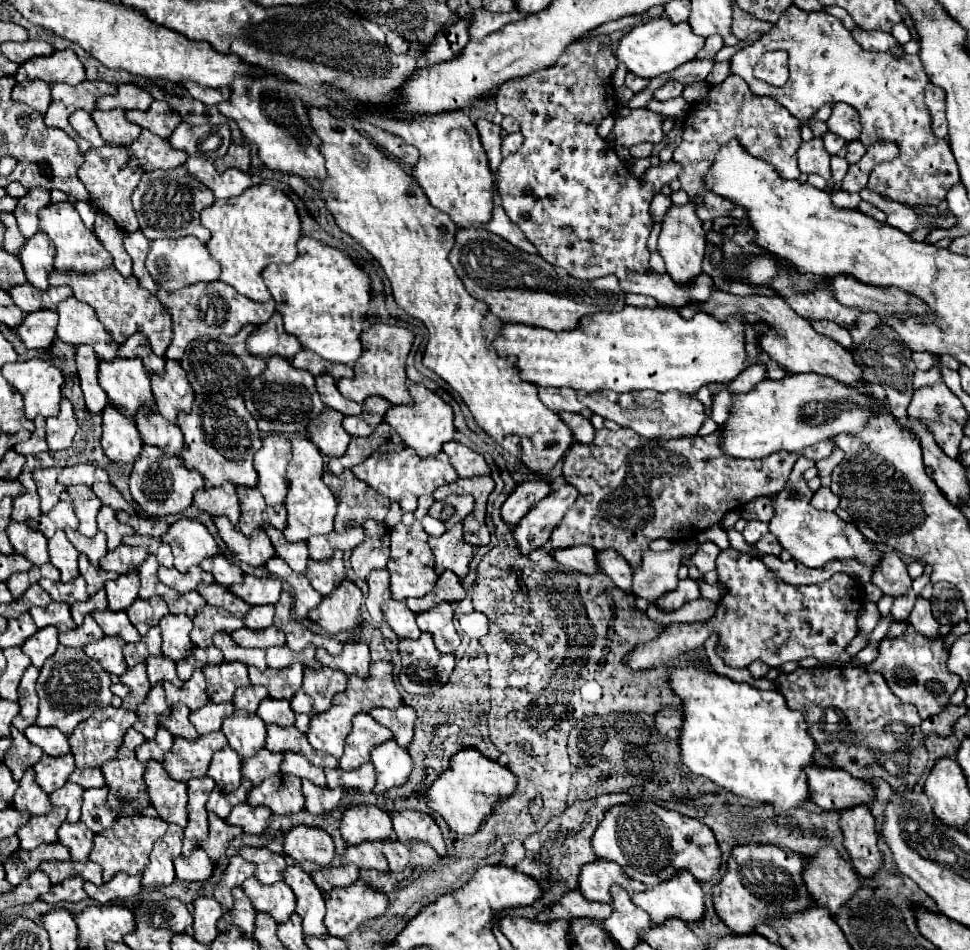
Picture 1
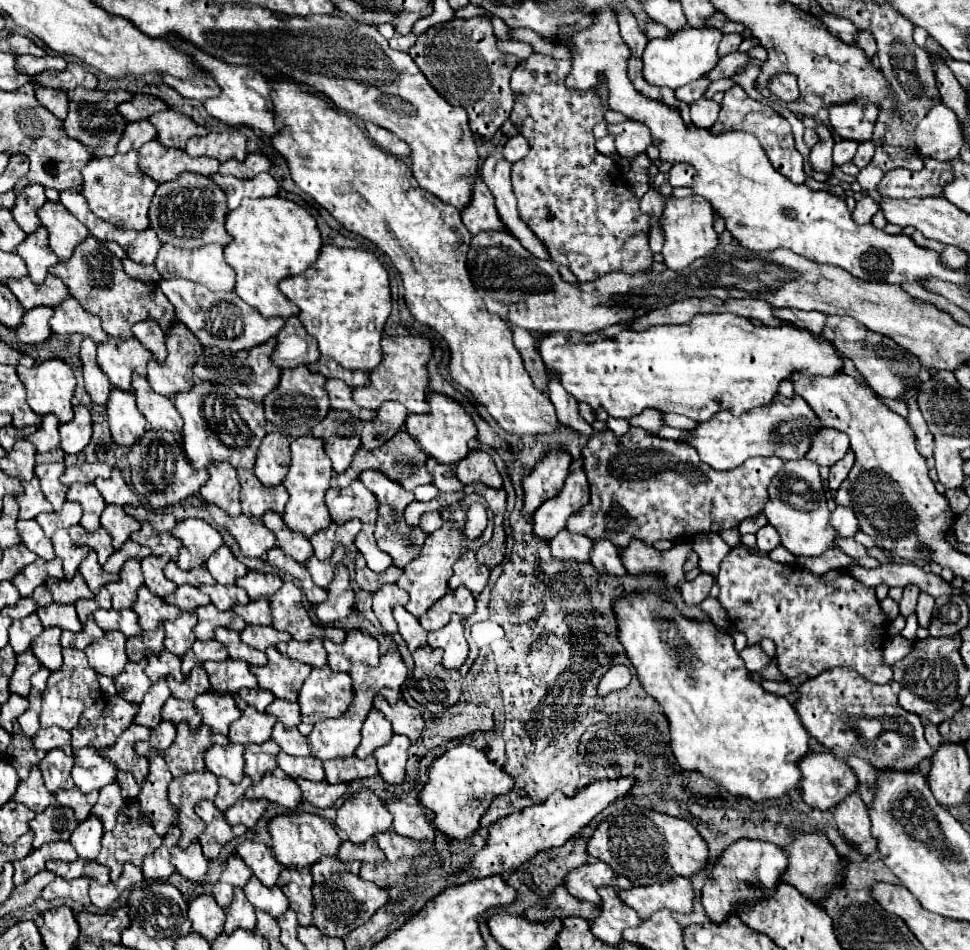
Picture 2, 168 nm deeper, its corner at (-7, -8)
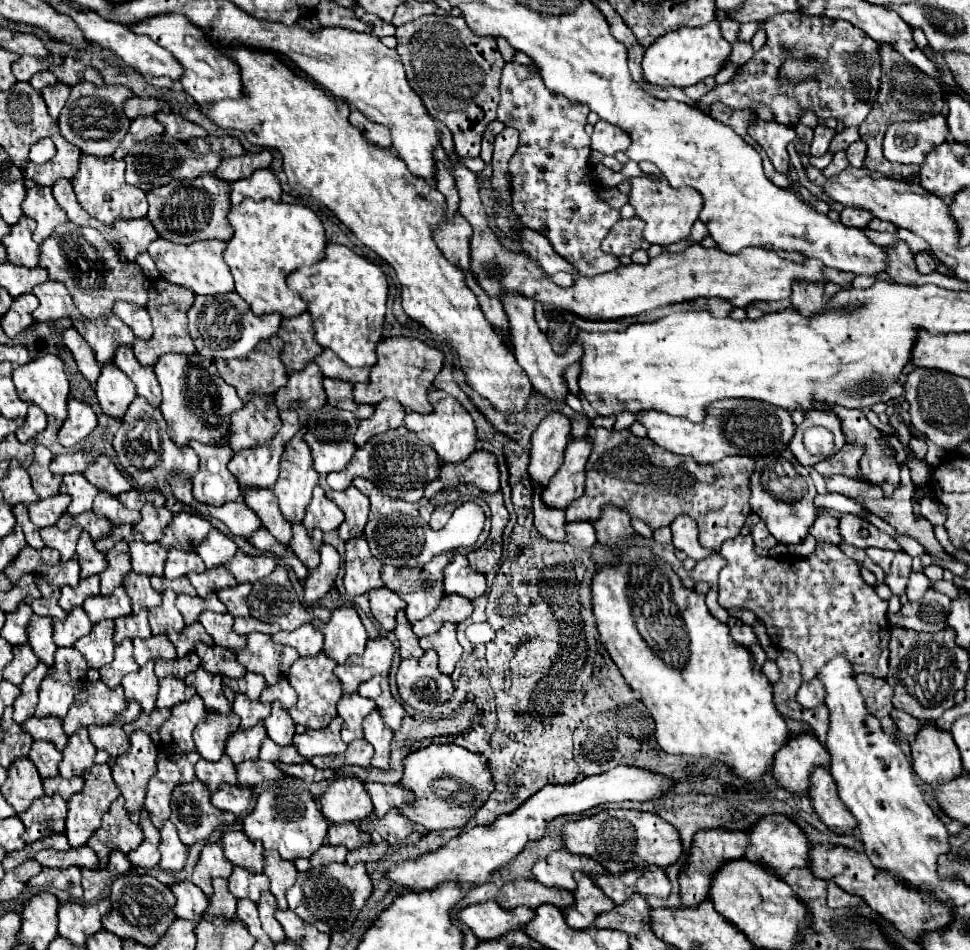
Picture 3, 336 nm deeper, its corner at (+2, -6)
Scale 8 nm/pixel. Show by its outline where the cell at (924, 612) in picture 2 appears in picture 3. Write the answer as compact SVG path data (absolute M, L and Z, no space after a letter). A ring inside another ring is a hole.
M910 572L910 580L906 586L906 594L910 602L920 600L920 596L924 596L924 592L930 588L930 580L924 576L924 572Z

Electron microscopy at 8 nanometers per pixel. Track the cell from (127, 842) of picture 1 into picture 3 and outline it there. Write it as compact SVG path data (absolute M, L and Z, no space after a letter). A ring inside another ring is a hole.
M116 798L110 806L110 810L102 816L102 826L90 836L88 846L98 854L100 868L106 868L108 856L114 848L120 848L124 854L134 850L140 840L144 838L138 824L128 820L124 798Z

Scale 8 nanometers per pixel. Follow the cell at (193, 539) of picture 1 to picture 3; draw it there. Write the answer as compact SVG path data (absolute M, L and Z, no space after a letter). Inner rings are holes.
M178 512L174 514L172 522L162 530L164 536L160 544L164 548L180 548L194 552L196 546L208 536L212 524L208 518L202 518L200 514L190 514L190 512Z

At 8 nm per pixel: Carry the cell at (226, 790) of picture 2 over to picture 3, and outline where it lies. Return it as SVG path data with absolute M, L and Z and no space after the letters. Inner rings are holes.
M224 754L218 762L208 762L208 760L200 760L196 764L196 778L200 782L204 782L210 792L214 792L222 782L236 782L236 768L232 764L232 760Z

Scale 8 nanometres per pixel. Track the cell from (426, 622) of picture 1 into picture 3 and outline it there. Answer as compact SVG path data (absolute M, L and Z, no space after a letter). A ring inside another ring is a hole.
M442 624L442 628L438 632L420 638L420 646L422 646L422 650L436 650L436 654L440 658L438 668L446 676L450 676L454 672L454 666L462 656L462 646L456 640L454 624Z

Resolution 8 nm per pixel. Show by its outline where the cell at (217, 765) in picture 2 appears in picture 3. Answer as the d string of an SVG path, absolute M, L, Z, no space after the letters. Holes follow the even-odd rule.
M206 710L206 716L194 728L194 744L204 760L220 760L224 754L224 744L228 736L240 726L240 718L236 714L220 714L214 710Z

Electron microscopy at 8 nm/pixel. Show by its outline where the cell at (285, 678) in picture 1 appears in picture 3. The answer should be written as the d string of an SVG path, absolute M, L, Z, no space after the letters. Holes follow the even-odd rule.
M252 632L248 634L246 646L236 654L236 658L250 672L258 672L268 684L274 684L276 680L288 676L288 668L300 658L300 654L294 648L274 644L268 634Z

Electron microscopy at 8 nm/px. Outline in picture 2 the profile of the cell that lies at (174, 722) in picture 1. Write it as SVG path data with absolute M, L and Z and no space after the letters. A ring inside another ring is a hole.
M169 698L169 702L165 702L161 716L163 716L163 720L175 722L175 724L187 722L191 730L197 730L201 724L201 718L197 718L193 702L181 702L177 698Z

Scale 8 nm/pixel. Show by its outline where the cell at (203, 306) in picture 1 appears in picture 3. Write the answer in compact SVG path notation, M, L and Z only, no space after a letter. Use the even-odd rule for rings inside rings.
M220 294L220 296L196 296L194 306L188 312L188 328L190 336L196 344L196 352L204 358L244 358L254 346L262 340L272 338L280 328L282 316L264 314L256 316L248 304L236 294Z

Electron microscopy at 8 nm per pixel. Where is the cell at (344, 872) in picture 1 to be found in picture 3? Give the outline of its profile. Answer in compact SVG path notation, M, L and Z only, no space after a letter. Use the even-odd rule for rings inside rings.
M324 844L316 854L312 854L310 858L306 860L296 860L296 868L298 870L308 870L308 868L314 868L314 866L324 866L324 864L332 864L332 862L344 862L348 850L340 844L340 846L330 846L330 844Z

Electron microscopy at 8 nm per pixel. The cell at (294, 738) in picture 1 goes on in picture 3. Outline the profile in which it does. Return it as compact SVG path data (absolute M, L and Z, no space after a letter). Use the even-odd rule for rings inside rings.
M272 704L272 714L264 720L264 726L268 730L268 736L280 744L292 744L292 736L294 736L294 720L290 718L288 710L282 704Z

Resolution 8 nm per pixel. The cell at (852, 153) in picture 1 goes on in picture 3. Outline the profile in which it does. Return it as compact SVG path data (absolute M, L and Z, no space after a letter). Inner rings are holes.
M862 140L854 142L848 146L848 162L856 168L860 168L864 164L864 158L866 158L866 144Z

